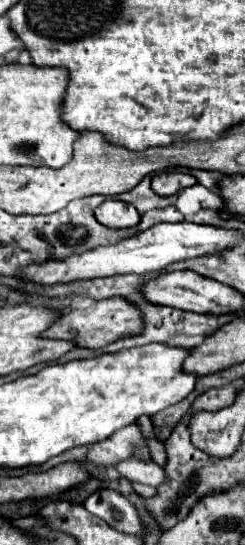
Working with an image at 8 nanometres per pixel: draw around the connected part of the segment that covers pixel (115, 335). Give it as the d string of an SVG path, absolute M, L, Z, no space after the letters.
M114 296L114 298L106 298L100 300L94 308L88 310L74 310L68 312L64 318L56 320L46 332L44 338L64 338L64 340L74 340L78 342L78 346L86 346L86 348L104 348L108 344L112 344L112 340L120 340L124 336L136 336L136 332L140 332L140 328L144 328L144 316L140 316L140 308L122 298L122 296Z

